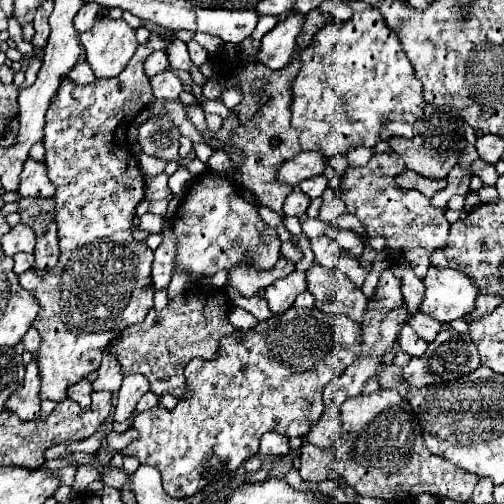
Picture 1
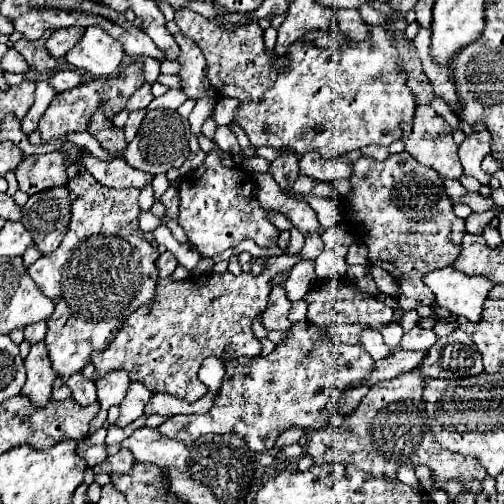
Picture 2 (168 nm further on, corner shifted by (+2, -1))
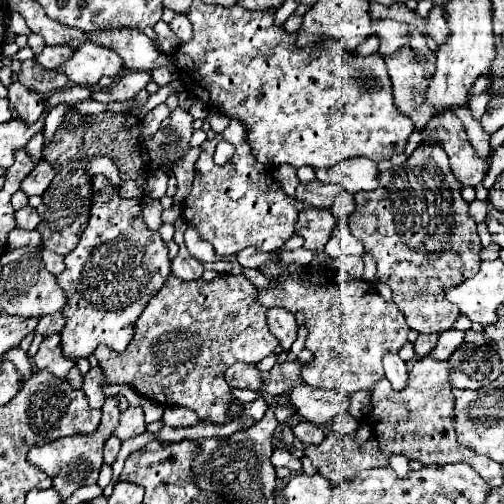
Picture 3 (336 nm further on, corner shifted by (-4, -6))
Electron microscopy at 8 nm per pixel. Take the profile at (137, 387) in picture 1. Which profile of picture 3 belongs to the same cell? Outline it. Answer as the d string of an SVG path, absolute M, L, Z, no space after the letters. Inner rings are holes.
M128 407L126 411L120 413L120 425L116 427L116 437L126 441L130 437L136 437L144 433L146 423L144 423L144 411L142 407Z

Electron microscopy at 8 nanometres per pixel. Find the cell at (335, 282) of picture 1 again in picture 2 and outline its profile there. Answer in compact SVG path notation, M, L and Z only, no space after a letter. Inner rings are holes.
M364 330L364 334L360 334L360 342L368 350L368 354L372 354L374 360L386 358L390 354L390 348L384 344L382 334L378 330Z

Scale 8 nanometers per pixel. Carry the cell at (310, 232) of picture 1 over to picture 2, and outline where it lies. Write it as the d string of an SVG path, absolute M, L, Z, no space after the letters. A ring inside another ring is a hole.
M286 254L286 256L270 256L264 260L264 272L254 276L252 272L242 272L234 276L232 272L216 274L198 274L190 276L186 280L158 280L156 286L156 300L150 306L144 306L136 310L120 328L116 340L108 350L104 352L94 352L92 354L92 364L96 366L98 376L104 376L110 370L120 370L124 368L132 380L140 380L148 386L150 392L166 392L170 396L176 396L186 402L196 402L206 394L206 386L198 380L198 368L204 358L210 356L258 356L260 354L260 342L252 334L250 324L256 318L258 312L266 308L268 294L272 290L272 278L276 274L284 274L284 270L290 270L302 256L300 254Z

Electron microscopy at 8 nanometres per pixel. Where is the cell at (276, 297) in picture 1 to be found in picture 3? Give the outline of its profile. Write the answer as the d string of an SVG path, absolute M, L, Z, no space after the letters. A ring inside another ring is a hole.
M272 307L268 309L268 327L270 327L270 333L278 337L282 351L290 351L292 343L296 341L296 331L298 331L296 317L290 315L290 311L286 309Z

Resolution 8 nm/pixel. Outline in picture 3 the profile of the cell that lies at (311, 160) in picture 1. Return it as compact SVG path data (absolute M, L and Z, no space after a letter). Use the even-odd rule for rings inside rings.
M354 157L330 169L316 169L316 177L322 183L338 183L348 193L372 191L378 187L378 165L372 159Z

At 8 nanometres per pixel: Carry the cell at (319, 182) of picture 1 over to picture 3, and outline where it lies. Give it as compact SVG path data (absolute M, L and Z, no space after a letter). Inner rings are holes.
M310 181L310 183L298 185L296 199L306 203L308 207L330 209L340 191L342 191L342 187L338 187L338 185L326 185L326 183L320 183L320 181Z

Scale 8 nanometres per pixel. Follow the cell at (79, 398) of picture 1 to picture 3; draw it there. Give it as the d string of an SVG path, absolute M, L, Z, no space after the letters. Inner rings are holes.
M92 367L92 369L86 373L82 391L88 395L90 407L94 407L94 409L102 409L106 395L102 393L102 371L100 371L100 367Z

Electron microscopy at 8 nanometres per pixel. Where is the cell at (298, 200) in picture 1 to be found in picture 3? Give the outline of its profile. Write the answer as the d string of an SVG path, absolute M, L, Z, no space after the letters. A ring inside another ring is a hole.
M308 207L300 211L298 221L294 225L294 233L304 239L304 249L314 249L322 251L324 245L328 243L330 235L334 229L334 217L328 209L318 209L318 207Z

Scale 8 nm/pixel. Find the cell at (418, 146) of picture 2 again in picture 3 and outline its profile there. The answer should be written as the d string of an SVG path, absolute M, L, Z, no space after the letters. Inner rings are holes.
M454 113L432 117L422 131L426 139L438 139L450 157L450 167L462 185L478 185L490 169L490 157L478 157L468 141L462 121Z

